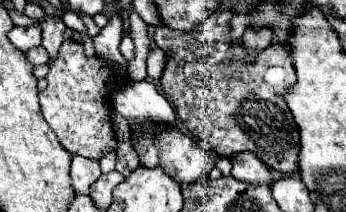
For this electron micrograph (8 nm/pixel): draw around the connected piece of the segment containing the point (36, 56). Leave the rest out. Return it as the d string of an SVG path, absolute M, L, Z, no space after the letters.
M37 47L37 49L31 49L27 53L27 59L33 63L33 65L43 65L49 61L49 53L43 49L43 47Z

